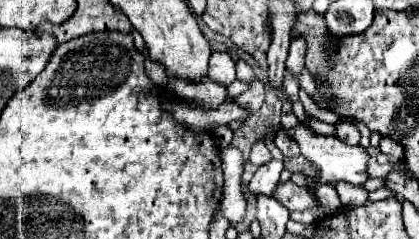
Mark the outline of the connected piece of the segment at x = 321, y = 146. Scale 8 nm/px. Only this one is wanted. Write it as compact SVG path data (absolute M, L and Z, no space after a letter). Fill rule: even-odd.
M280 125L278 131L286 131L288 137L292 137L300 145L300 153L306 157L306 161L322 171L320 173L320 181L322 183L332 183L334 185L338 181L346 181L346 183L352 183L352 185L362 185L368 179L368 173L366 173L368 153L360 145L356 145L356 147L344 145L336 137L332 137L332 135L318 135L318 133L314 133L306 125L296 125L294 129L284 129Z

